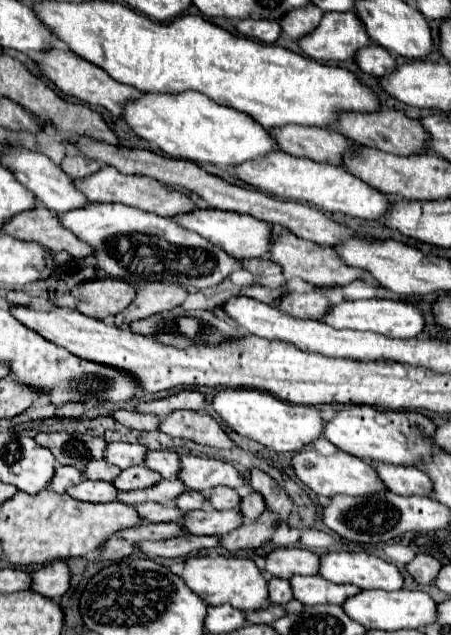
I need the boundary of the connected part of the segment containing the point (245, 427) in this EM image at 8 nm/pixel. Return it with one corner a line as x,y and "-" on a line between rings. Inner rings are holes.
221,389
211,397
209,405
217,413
221,423
231,431
279,453
297,453
303,447
309,447
317,437
321,437
325,425
317,407
285,403
269,393
253,389

